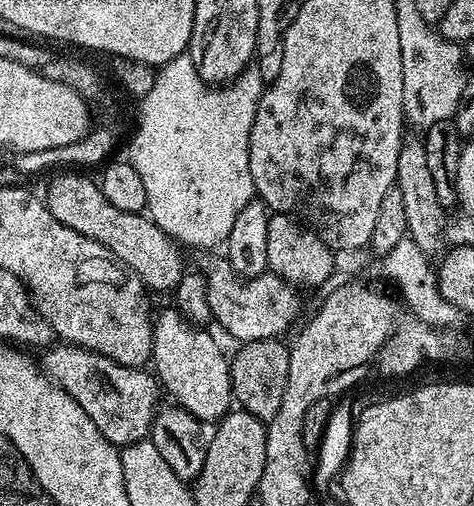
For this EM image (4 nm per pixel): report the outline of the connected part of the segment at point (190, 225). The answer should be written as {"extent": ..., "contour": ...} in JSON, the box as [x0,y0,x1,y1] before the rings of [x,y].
{"extent":[128,53,263,248],"contour":[[[183,53],[157,68],[152,89],[147,95],[141,96],[142,112],[138,115],[138,128],[135,129],[134,140],[130,143],[130,155],[128,155],[128,159],[129,162],[133,163],[136,173],[140,173],[141,179],[144,180],[146,211],[149,214],[150,220],[164,234],[170,236],[175,243],[183,248],[214,247],[217,243],[218,246],[225,244],[228,233],[236,222],[236,217],[240,214],[240,209],[244,209],[244,205],[248,205],[255,198],[256,192],[254,190],[254,182],[252,181],[252,169],[248,165],[248,145],[250,144],[252,121],[256,117],[256,109],[258,108],[258,102],[263,90],[262,71],[257,65],[246,67],[234,80],[225,85],[210,86],[196,73],[196,65],[192,65],[189,54]]]}

